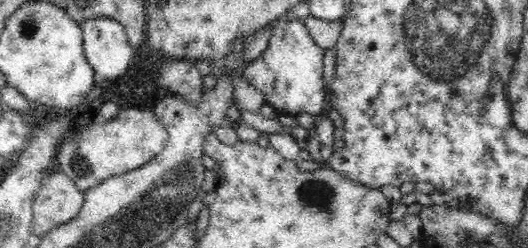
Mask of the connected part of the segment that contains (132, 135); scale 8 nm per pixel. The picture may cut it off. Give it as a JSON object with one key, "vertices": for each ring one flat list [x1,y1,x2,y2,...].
{"vertices":[[129,108,109,122,96,118,90,125,76,126,76,131,73,128,71,134,59,143,57,164,60,171,75,182,79,191,87,192,105,180,143,167,159,155,167,140,168,132,153,110]]}

